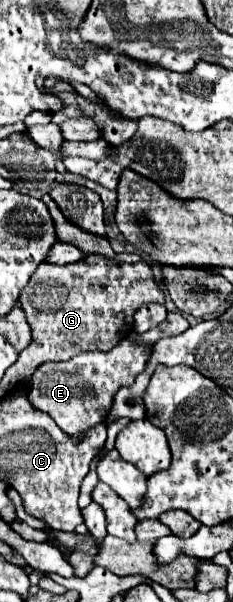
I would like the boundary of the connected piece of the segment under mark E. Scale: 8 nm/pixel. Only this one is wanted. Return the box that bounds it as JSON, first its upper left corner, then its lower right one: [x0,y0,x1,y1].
[28,339,148,437]

